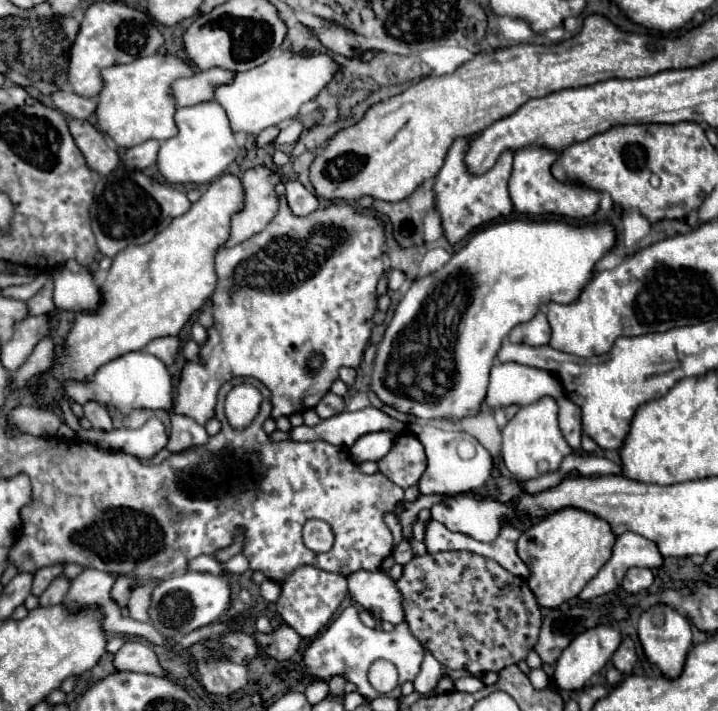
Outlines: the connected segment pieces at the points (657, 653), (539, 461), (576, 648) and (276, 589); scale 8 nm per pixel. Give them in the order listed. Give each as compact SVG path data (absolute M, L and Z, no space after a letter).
M657 603L651 609L645 609L639 617L639 641L643 645L643 651L647 655L647 659L659 669L661 675L675 679L681 673L681 667L685 665L685 657L691 649L691 625L689 619L685 615L681 615L677 609L673 609L671 605L663 605Z
M539 399L539 403L519 407L517 415L503 427L503 461L519 481L557 471L561 461L571 453L571 447L557 425L557 413L559 407L555 399Z
M595 625L587 631L583 631L583 635L577 635L565 649L563 655L557 659L555 663L555 673L553 673L553 683L557 685L557 689L561 691L575 691L581 689L597 671L601 671L605 667L605 663L611 659L611 655L615 653L615 649L621 643L621 633L611 627L611 625Z
M267 579L267 581L261 583L261 595L263 595L265 601L273 601L275 603L279 599L279 595L281 595L281 585Z

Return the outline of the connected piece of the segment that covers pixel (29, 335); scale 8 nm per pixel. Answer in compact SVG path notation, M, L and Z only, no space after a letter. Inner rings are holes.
M29 315L21 323L17 323L13 339L1 347L3 367L7 367L9 371L17 371L27 361L27 357L31 355L35 345L45 335L49 335L49 331L51 331L49 315Z

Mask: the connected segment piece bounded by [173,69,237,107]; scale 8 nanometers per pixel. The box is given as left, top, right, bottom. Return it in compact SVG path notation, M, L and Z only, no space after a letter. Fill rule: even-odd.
M207 69L199 71L193 77L177 79L173 83L173 95L177 99L179 107L197 105L203 101L211 101L215 95L215 87L223 83L231 83L235 77L235 71L223 71L223 69Z

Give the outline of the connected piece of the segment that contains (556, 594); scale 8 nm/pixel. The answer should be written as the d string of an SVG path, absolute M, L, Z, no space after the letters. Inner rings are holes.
M563 507L525 529L517 541L517 551L531 571L529 587L537 597L537 603L541 607L555 609L561 603L577 597L585 583L593 579L609 561L615 539L617 535L611 531L611 525L605 519L575 507Z

